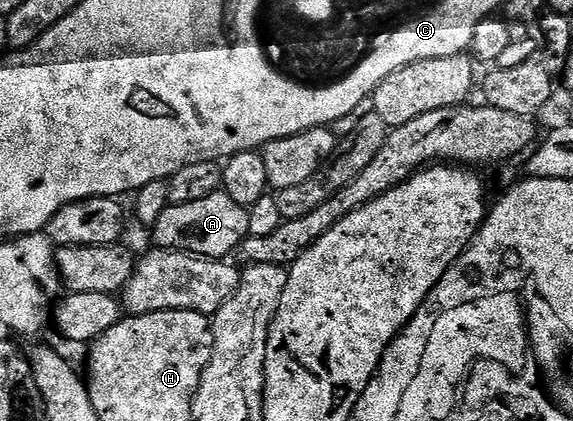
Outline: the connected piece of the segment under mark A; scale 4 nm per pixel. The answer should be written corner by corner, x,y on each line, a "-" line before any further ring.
217,192
202,200
194,200
194,204
170,204
151,226
150,234
159,249
179,250
198,258
224,260
235,255
238,244
242,244
242,240
248,237
249,228
247,209
234,204
234,200
230,200
230,196
223,192

